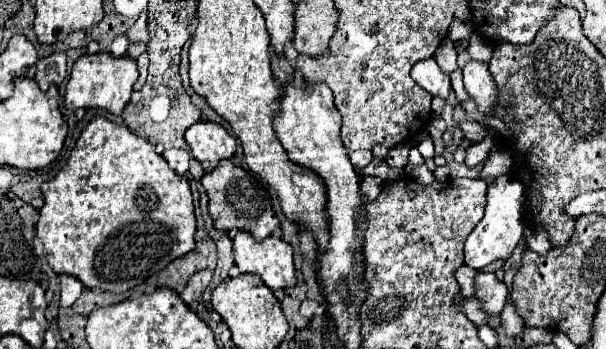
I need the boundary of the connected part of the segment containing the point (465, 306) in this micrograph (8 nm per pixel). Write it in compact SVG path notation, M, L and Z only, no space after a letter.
M462 297L462 303L460 303L462 307L462 313L468 317L468 319L472 319L476 325L484 325L486 321L488 321L488 315L480 309L480 301L476 299L476 297L470 297L470 299L464 299Z

